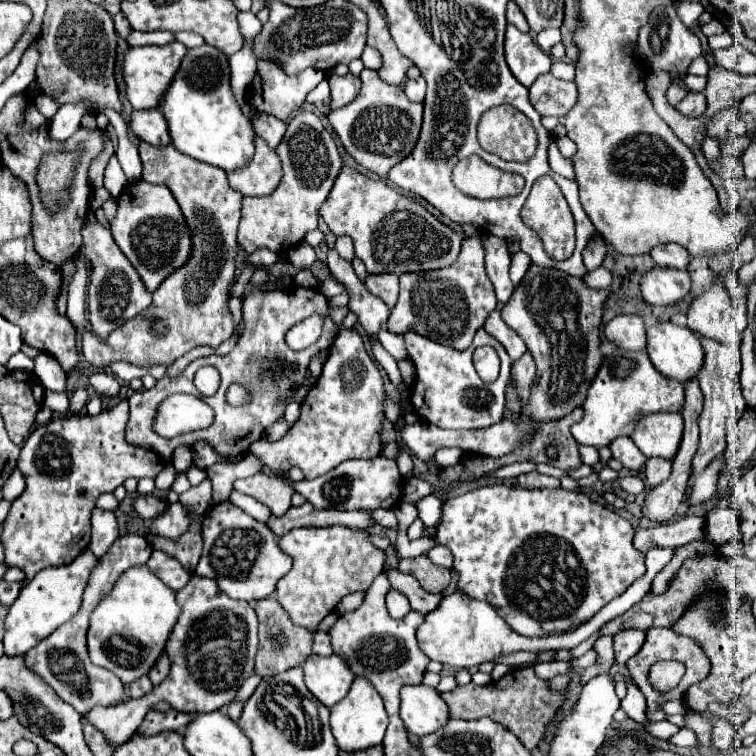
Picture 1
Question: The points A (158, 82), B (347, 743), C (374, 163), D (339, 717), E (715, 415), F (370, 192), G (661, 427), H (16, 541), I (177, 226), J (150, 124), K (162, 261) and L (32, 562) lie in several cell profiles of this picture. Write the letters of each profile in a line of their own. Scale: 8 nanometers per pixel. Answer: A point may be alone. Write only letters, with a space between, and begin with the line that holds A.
A
B D
C
E
F
G
H L
I K
J

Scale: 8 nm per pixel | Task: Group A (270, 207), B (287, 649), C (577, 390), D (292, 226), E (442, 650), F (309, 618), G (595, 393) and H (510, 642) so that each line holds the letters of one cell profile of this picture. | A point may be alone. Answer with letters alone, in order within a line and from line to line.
A D
B
C
E H
F
G

